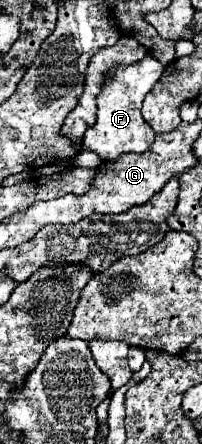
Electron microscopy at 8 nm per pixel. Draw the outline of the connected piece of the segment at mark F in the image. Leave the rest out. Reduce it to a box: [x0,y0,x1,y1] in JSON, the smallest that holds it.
[83,55,163,161]

